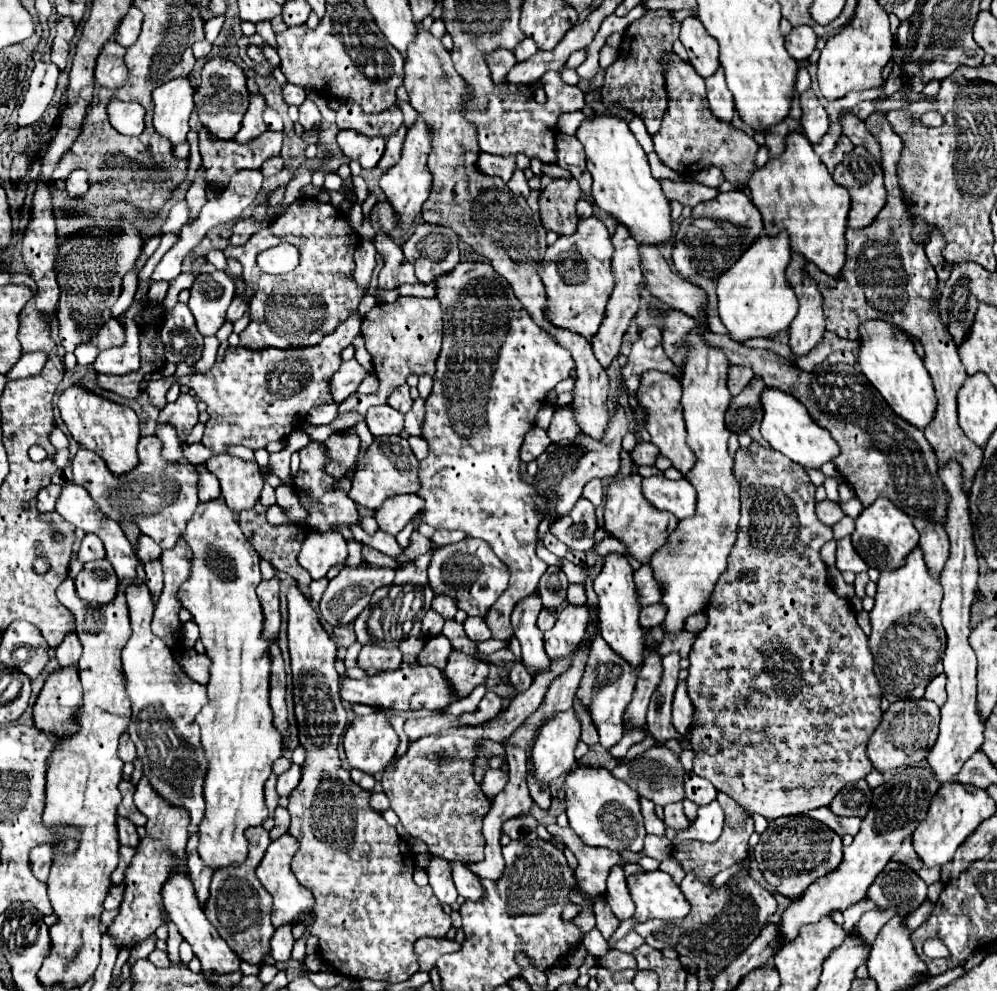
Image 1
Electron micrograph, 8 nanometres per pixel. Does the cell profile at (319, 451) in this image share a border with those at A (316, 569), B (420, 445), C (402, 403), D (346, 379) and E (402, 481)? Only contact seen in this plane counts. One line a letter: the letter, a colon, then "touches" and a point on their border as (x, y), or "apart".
A: touches (330, 531)
B: apart
C: apart
D: apart
E: touches (349, 489)

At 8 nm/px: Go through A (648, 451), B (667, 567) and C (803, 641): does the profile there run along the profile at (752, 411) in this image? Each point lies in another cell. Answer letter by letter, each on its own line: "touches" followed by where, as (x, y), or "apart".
A: apart
B: touches (724, 416)
C: touches (761, 445)

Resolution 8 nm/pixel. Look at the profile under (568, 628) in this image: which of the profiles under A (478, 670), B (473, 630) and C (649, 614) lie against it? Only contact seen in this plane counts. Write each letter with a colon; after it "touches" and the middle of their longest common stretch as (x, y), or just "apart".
A: apart
B: apart
C: apart

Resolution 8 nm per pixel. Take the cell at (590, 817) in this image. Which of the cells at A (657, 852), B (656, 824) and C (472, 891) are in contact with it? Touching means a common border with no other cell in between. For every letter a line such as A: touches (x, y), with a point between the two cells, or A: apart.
A: touches (643, 843)
B: touches (642, 815)
C: apart

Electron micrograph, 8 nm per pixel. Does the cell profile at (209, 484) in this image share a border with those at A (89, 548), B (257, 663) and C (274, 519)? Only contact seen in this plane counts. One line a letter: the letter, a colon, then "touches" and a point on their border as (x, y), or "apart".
A: apart
B: touches (209, 499)
C: apart

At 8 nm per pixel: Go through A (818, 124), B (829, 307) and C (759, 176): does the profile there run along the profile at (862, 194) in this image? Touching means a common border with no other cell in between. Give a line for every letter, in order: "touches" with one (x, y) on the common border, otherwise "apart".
A: apart
B: touches (884, 187)
C: touches (848, 193)

